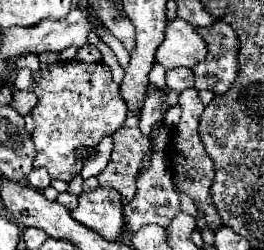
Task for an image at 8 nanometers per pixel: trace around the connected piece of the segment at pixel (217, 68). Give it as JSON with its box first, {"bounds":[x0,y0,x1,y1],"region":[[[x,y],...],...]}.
{"bounds":[192,21,238,95],"region":[[[214,21],[210,27],[200,27],[198,35],[206,41],[208,55],[202,63],[196,63],[192,67],[194,89],[208,89],[214,95],[224,93],[226,89],[230,89],[234,77],[238,75],[238,37],[224,21]]]}

